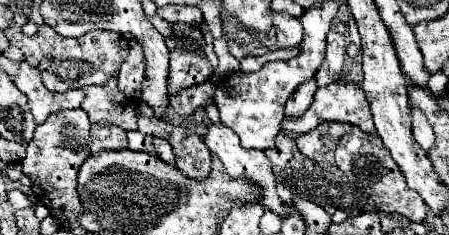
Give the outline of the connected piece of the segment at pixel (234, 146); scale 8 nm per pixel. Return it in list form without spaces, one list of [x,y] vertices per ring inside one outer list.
[[[210,123],[210,125],[208,125],[208,131],[206,131],[206,135],[204,135],[204,143],[206,143],[208,149],[210,149],[214,155],[218,155],[218,159],[224,163],[228,175],[232,175],[232,177],[246,177],[246,179],[258,183],[258,185],[264,189],[262,199],[260,199],[260,205],[262,205],[262,207],[272,209],[272,211],[278,213],[280,217],[286,217],[290,205],[286,205],[286,203],[282,203],[282,201],[278,199],[274,173],[272,173],[272,167],[270,167],[270,163],[268,163],[268,157],[266,157],[262,151],[244,149],[244,147],[240,145],[238,135],[236,135],[232,129],[228,129],[226,125],[216,125],[216,123]]]

